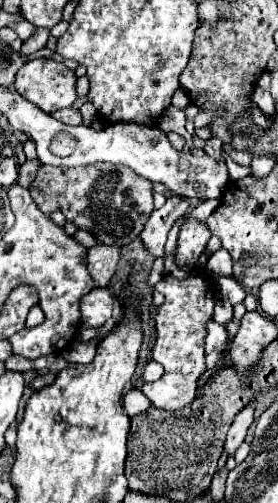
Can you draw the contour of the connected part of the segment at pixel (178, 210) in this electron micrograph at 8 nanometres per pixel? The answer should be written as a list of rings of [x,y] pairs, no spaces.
[[[170,196],[160,210],[154,210],[150,214],[140,238],[152,258],[164,256],[164,244],[166,244],[166,236],[170,228],[174,226],[178,218],[186,216],[188,208],[190,208],[190,200],[180,196]]]

